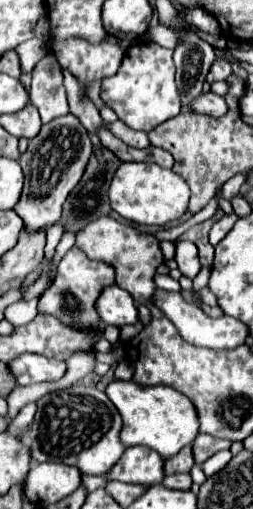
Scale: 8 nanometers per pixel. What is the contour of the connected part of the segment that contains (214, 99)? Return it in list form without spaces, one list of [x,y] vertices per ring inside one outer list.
[[[203,92],[203,96],[197,96],[193,104],[189,104],[191,112],[199,114],[211,114],[211,116],[223,116],[227,112],[225,100],[215,92]]]

